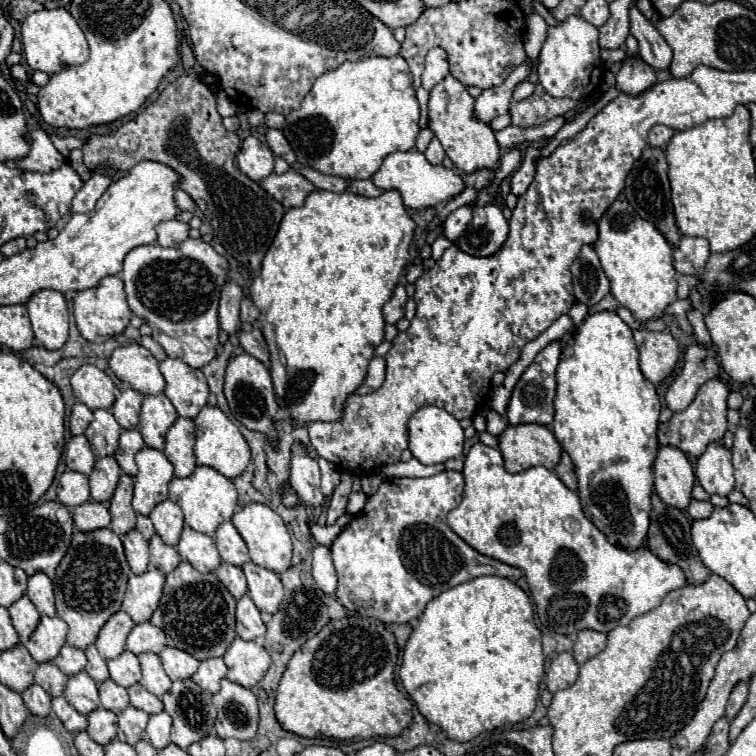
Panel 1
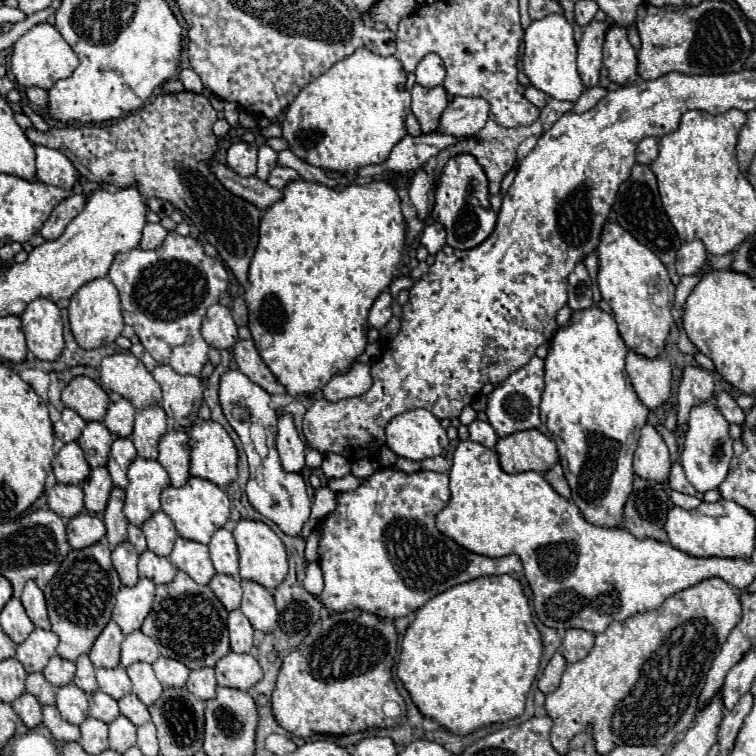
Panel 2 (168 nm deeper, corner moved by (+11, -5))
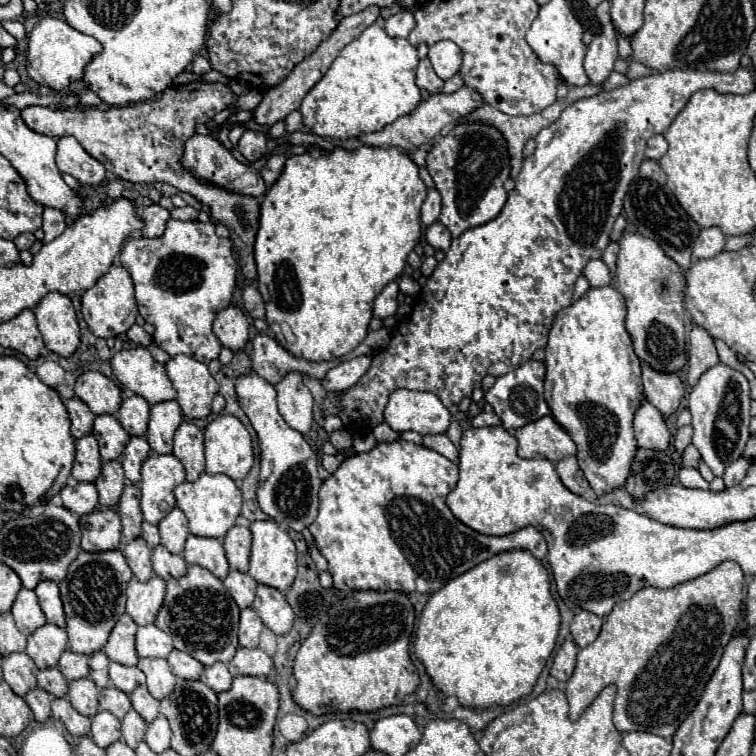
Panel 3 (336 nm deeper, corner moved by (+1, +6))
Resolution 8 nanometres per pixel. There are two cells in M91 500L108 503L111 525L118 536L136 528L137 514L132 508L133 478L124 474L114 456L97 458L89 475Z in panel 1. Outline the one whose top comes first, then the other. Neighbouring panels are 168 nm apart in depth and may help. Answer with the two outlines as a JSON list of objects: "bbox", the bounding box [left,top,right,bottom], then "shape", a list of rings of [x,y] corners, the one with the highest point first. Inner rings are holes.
[{"bbox":[89,456,120,503],"shape":[[[114,456],[97,458],[94,470],[89,475],[91,500],[109,503],[120,478],[120,466]]]},{"bbox":[108,472,137,536],"shape":[[[121,472],[116,490],[108,503],[111,525],[109,526],[118,536],[124,536],[136,528],[137,514],[132,508],[133,478]]]}]

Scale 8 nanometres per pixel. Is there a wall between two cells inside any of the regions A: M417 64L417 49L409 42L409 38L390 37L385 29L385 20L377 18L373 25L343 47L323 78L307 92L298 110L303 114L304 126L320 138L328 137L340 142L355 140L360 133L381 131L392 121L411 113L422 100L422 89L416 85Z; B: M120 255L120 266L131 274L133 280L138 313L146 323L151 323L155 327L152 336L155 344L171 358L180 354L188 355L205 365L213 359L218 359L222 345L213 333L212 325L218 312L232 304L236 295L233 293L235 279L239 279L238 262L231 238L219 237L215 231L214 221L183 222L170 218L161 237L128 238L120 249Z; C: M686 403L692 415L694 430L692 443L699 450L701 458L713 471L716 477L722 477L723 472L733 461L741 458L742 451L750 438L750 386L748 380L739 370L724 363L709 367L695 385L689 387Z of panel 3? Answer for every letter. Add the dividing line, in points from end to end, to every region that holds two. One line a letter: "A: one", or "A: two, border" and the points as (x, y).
A: one
B: one
C: one

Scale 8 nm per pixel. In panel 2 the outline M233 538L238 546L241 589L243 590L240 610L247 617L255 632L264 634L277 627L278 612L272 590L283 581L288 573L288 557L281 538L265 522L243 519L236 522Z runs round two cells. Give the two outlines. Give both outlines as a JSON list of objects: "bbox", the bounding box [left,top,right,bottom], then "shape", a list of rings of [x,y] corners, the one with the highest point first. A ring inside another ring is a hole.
[{"bbox":[232,518,288,591],"shape":[[[241,518],[236,523],[232,533],[238,546],[238,577],[254,580],[269,591],[275,590],[288,573],[288,557],[281,538],[265,522]]]},{"bbox":[240,579,278,634],"shape":[[[240,579],[243,590],[240,610],[255,632],[264,634],[277,627],[278,612],[272,591],[254,580]]]}]

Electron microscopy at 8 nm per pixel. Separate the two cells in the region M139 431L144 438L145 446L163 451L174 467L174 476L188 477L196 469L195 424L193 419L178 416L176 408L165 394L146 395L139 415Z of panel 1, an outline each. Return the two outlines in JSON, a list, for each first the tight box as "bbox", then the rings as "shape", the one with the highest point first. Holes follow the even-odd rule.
[{"bbox":[139,394,179,451],"shape":[[[165,394],[146,395],[139,415],[139,431],[145,446],[163,451],[166,432],[179,417],[174,405]]]},{"bbox":[163,417,196,477],"shape":[[[177,417],[176,422],[166,432],[163,453],[174,467],[174,476],[188,477],[196,469],[195,424],[193,419]]]}]

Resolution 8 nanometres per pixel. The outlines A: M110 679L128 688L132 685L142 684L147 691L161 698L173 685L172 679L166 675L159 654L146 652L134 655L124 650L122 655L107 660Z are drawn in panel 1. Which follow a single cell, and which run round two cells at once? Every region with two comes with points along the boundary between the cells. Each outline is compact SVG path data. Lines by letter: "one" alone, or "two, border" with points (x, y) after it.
A: two, border (137, 656), (141, 671), (141, 683)

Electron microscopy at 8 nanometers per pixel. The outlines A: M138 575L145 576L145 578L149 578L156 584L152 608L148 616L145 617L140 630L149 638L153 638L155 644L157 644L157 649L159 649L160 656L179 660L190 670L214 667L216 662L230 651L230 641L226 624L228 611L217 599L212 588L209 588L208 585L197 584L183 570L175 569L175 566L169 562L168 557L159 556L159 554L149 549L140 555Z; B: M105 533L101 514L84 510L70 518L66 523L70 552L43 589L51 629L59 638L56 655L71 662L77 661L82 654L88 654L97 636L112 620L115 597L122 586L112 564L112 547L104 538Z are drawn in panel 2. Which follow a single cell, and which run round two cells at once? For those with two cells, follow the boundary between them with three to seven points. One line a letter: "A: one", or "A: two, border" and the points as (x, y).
A: two, border (177, 569), (172, 580), (156, 585)
B: two, border (103, 537), (84, 547), (70, 549)

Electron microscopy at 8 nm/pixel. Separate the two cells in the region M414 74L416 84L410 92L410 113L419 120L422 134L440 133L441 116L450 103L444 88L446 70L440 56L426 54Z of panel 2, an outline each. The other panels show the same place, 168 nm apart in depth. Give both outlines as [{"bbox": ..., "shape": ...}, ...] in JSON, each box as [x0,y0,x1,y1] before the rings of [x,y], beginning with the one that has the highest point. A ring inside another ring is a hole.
[{"bbox":[414,53,446,88],"shape":[[[430,53],[426,54],[421,62],[417,64],[414,74],[418,86],[434,88],[435,86],[444,85],[446,70],[440,56]]]},{"bbox":[410,83,450,134],"shape":[[[416,83],[410,94],[412,96],[410,113],[419,120],[422,134],[440,133],[441,116],[450,103],[444,85],[424,88]]]}]

